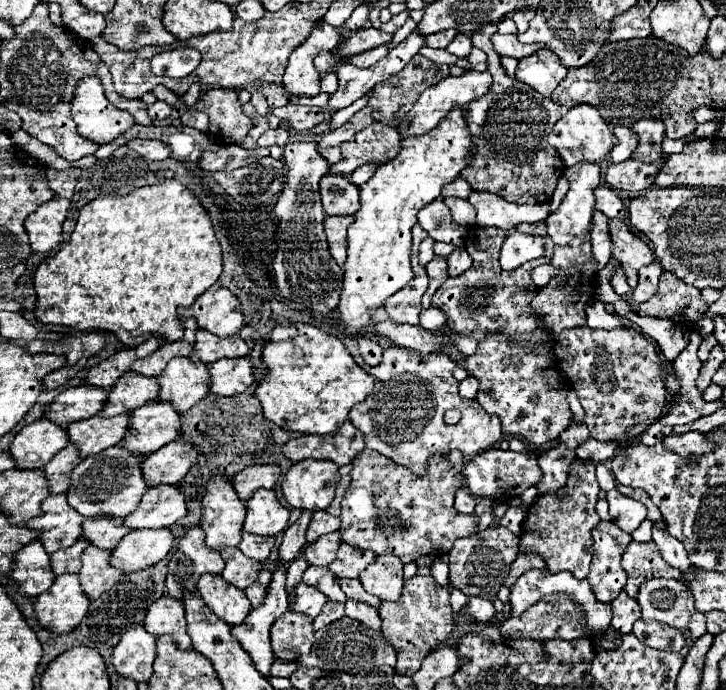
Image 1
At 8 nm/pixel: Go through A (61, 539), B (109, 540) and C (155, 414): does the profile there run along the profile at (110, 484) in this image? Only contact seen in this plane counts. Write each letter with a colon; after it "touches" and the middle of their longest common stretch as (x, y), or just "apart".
A: touches (73, 507)
B: touches (104, 515)
C: touches (130, 451)

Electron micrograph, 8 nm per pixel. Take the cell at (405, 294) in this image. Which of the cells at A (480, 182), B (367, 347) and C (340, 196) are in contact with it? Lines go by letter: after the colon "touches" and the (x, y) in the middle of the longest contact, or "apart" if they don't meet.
A: apart
B: apart
C: apart

